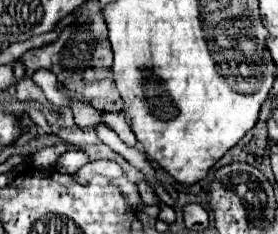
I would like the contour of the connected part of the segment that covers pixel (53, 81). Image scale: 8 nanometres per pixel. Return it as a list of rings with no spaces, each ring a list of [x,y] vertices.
[[[36,70],[32,76],[32,82],[36,86],[42,88],[44,96],[54,104],[54,106],[68,106],[68,100],[66,100],[66,94],[62,96],[56,86],[58,86],[58,78],[54,78],[54,74],[50,74],[48,70]]]

